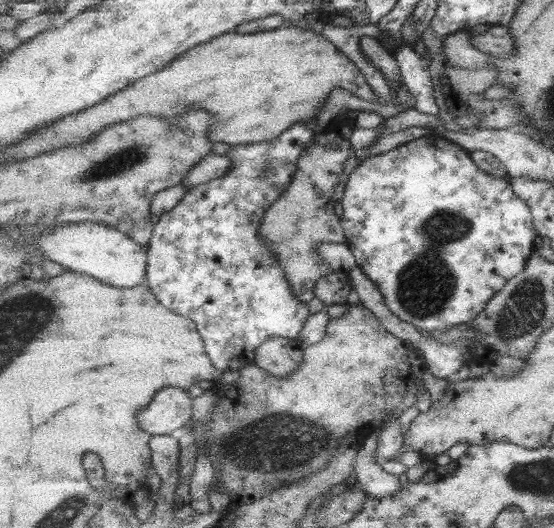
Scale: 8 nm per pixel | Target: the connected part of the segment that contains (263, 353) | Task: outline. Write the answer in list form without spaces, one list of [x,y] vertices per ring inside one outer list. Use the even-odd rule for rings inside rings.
[[[272,336],[257,348],[254,362],[275,376],[289,377],[303,364],[304,351],[298,339]]]

